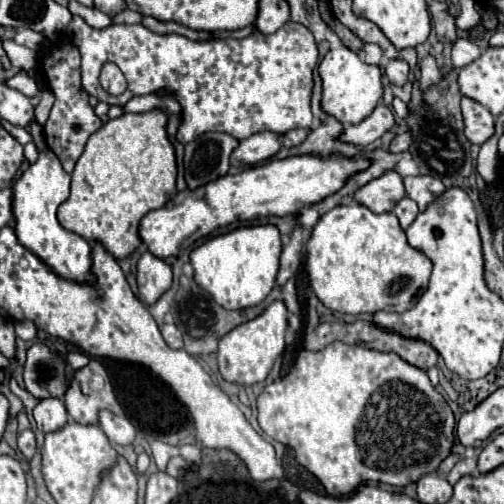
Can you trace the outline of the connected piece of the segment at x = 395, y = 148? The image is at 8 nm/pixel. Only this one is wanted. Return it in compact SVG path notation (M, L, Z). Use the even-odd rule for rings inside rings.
M401 133L401 135L397 135L397 137L391 141L389 151L393 151L393 153L407 151L407 149L409 149L409 143L411 143L411 133Z

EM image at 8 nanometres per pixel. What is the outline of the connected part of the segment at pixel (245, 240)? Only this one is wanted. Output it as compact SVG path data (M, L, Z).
M275 225L237 227L229 233L211 237L191 251L195 281L225 309L259 305L275 285L281 249L281 233Z

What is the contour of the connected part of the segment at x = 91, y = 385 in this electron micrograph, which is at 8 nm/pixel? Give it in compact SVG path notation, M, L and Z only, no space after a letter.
M91 359L89 365L75 371L69 381L69 391L65 391L65 407L77 423L97 423L99 409L109 409L113 413L121 411L111 379L101 361Z

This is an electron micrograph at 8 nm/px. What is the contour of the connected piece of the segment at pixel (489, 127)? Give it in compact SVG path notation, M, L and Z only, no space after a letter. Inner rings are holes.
M463 97L461 99L461 113L465 123L465 137L473 145L483 145L495 133L495 117L491 111L477 101Z

